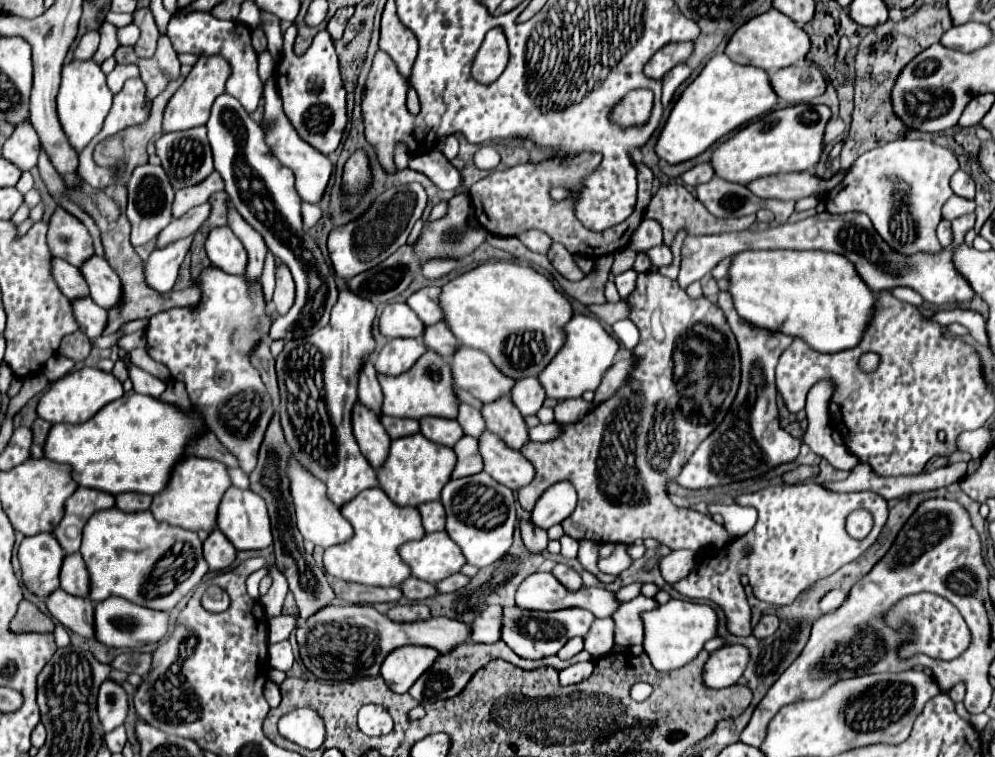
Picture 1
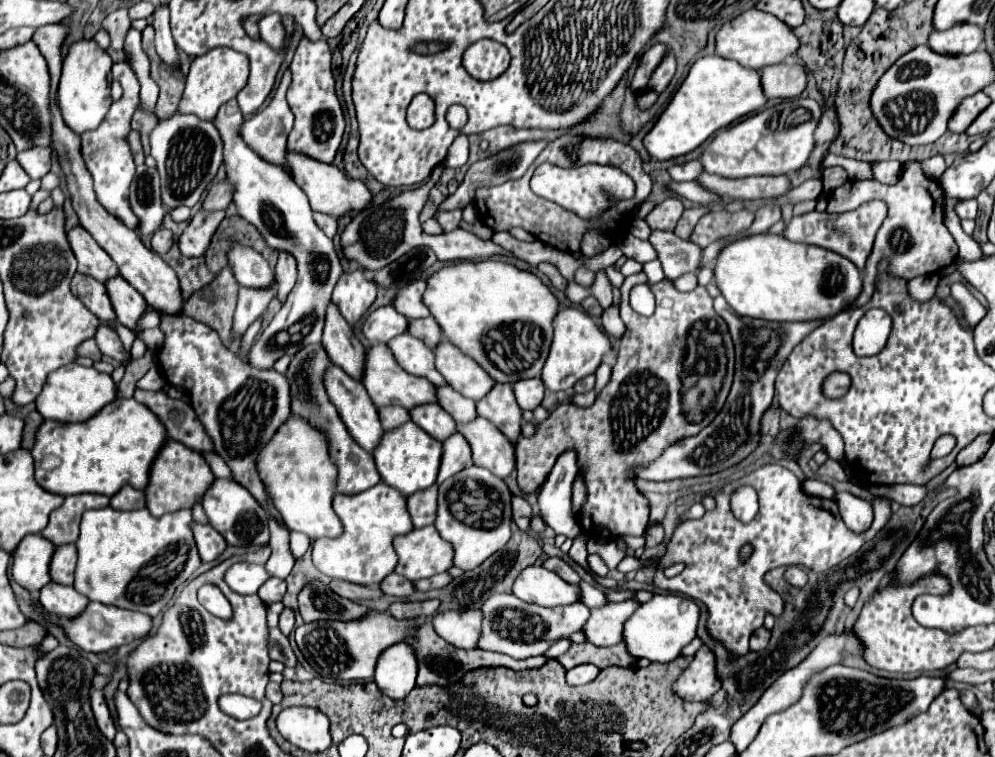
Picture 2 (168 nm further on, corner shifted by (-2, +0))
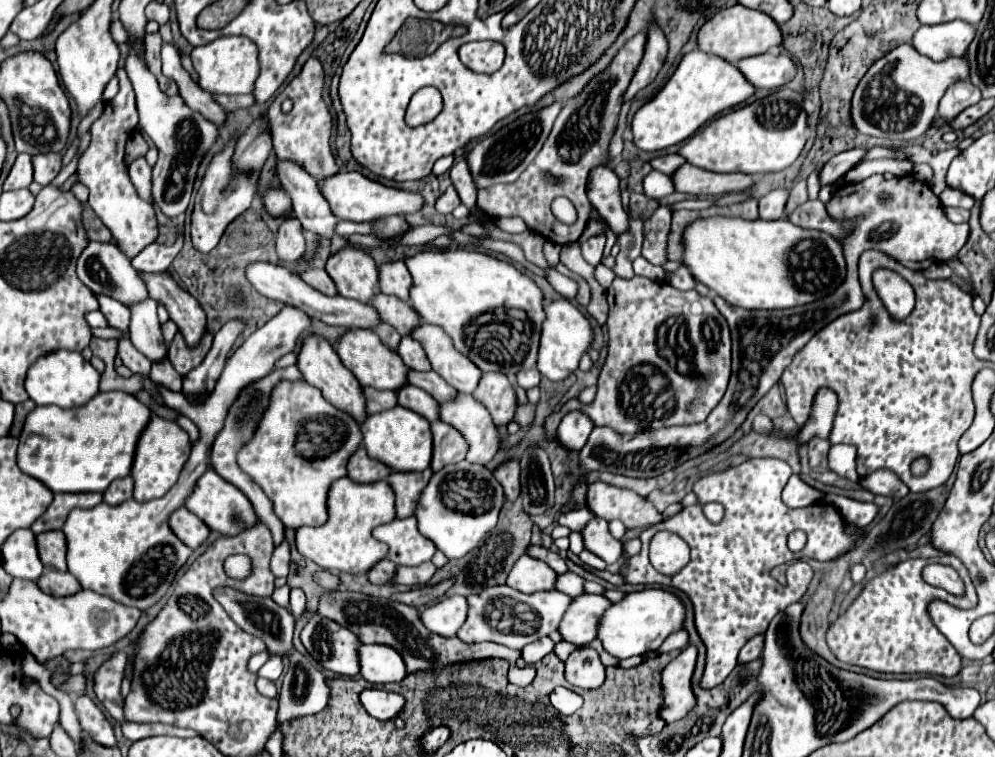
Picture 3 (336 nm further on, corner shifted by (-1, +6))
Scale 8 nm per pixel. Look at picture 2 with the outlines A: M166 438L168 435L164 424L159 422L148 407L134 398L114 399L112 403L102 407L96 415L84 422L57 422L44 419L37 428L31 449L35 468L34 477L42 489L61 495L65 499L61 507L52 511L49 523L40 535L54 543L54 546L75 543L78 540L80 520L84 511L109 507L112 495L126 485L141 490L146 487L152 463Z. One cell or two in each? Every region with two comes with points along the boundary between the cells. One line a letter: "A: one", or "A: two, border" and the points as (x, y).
A: two, border (110, 497), (106, 494), (83, 492), (70, 494), (65, 498)

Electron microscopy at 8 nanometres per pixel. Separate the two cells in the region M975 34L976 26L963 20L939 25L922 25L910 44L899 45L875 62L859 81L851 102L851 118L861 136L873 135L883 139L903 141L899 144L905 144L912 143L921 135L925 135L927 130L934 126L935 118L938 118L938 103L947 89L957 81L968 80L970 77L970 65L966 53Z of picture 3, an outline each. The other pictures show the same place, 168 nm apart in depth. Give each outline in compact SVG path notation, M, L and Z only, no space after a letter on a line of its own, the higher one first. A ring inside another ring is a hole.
M963 20L922 25L910 44L933 61L943 61L949 57L966 56L975 34L976 26Z
M899 45L875 62L859 81L851 102L851 118L861 136L873 135L899 144L912 143L934 126L938 103L951 85L968 80L970 65L967 56L933 61L919 53L913 45Z

